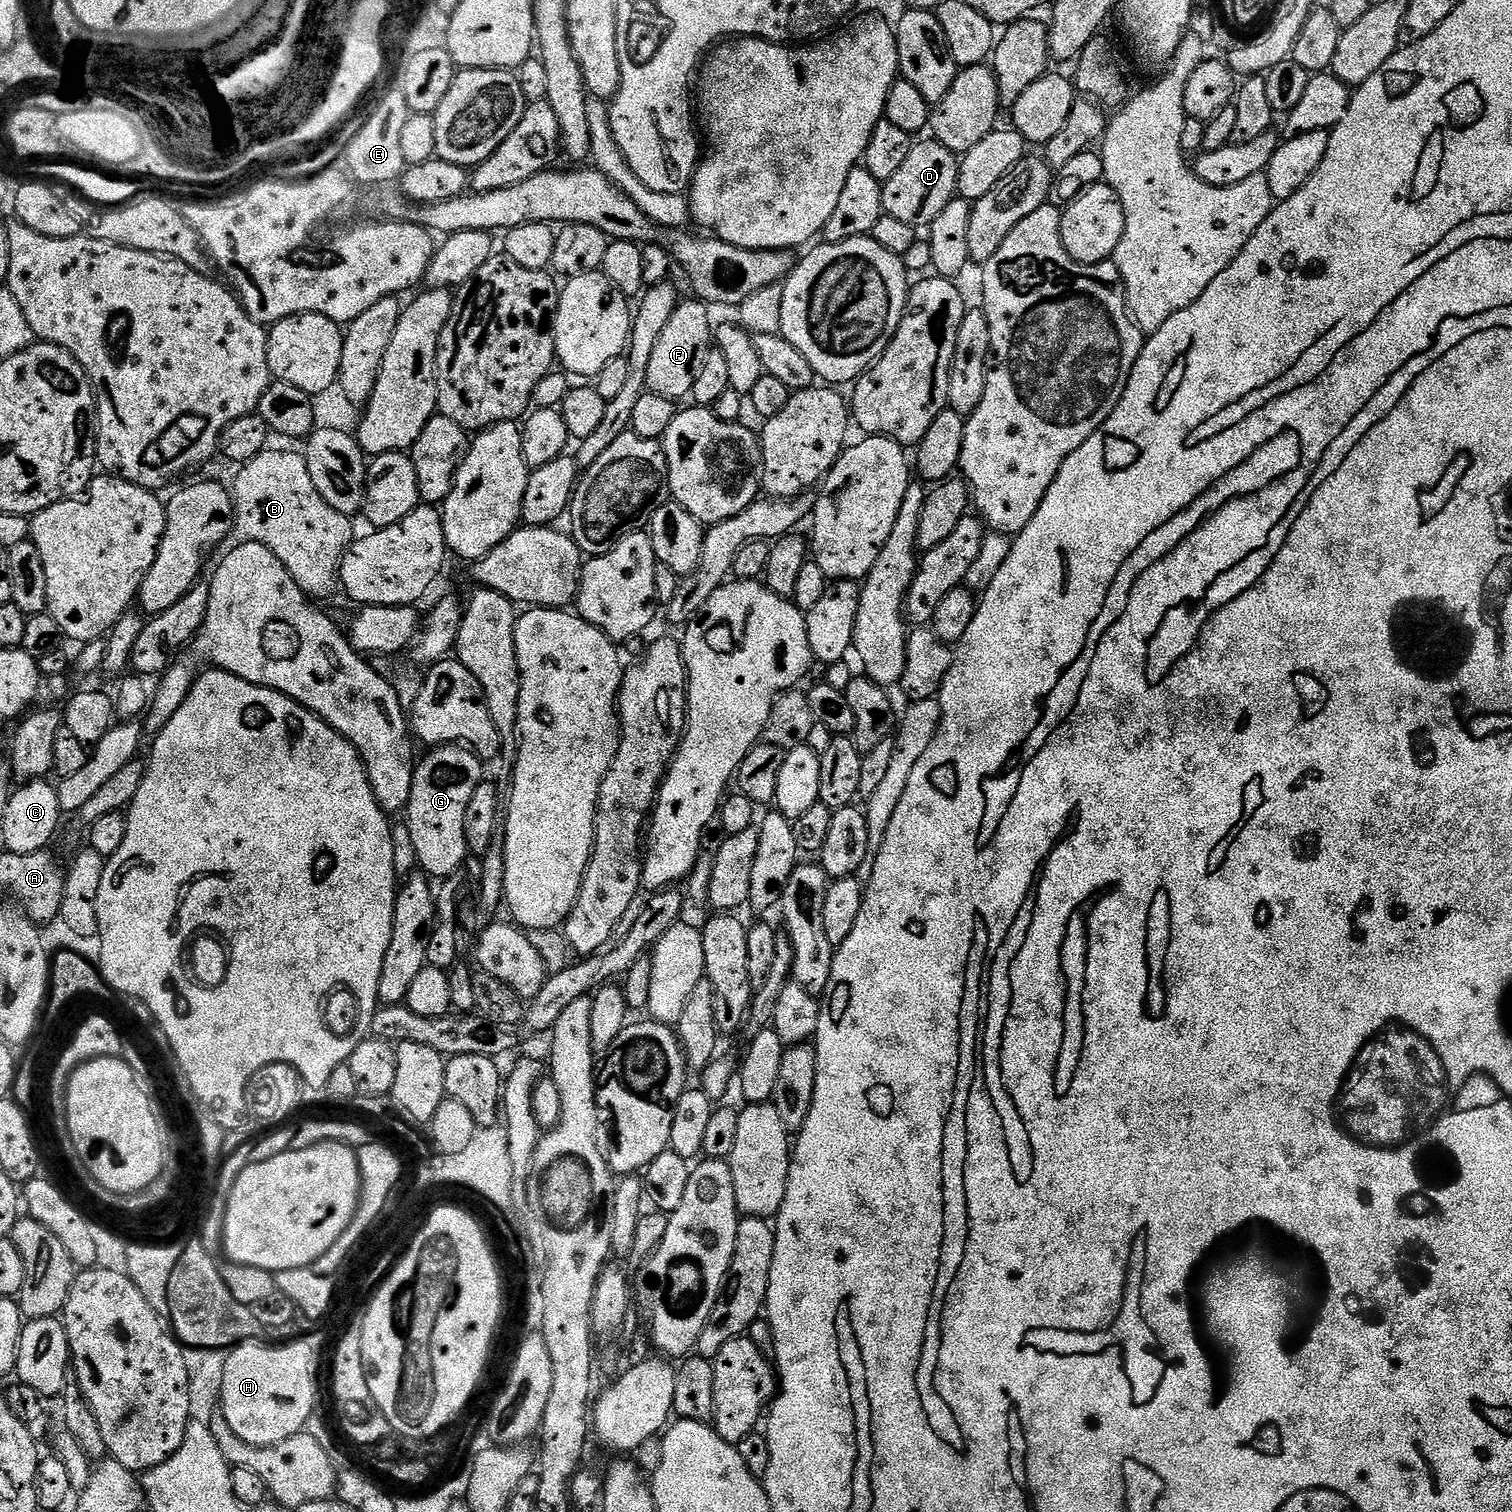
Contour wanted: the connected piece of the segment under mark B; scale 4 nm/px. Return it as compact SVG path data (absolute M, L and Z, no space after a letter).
M262 451L252 460L243 461L236 481L230 484L236 507L235 535L240 535L245 544L266 546L290 570L290 578L308 597L328 596L337 591L340 563L354 543L353 521L318 494L308 461L301 453L272 451Z

